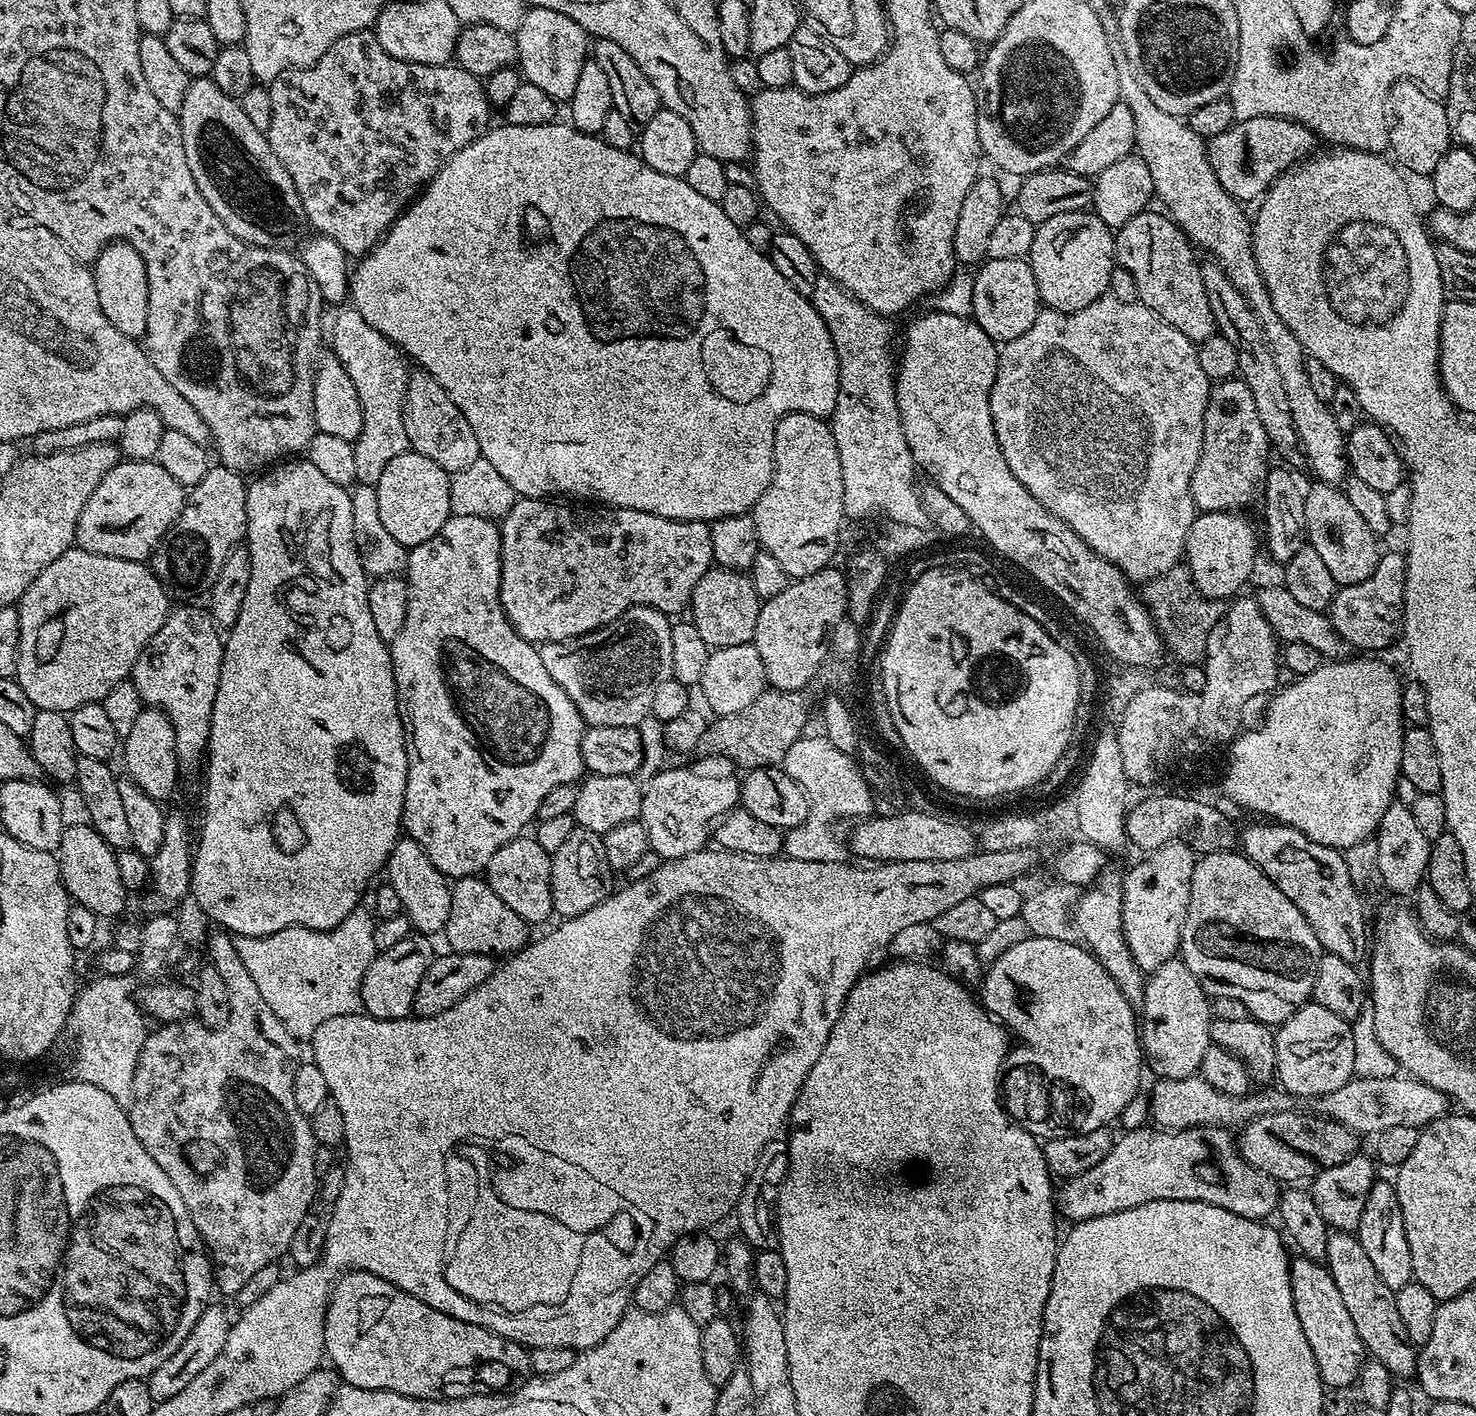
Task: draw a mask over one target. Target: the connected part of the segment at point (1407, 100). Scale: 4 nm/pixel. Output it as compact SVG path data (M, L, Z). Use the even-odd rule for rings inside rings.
M1399 80L1393 84L1386 101L1386 144L1390 152L1392 148L1391 159L1405 173L1428 178L1452 143L1445 105L1414 80Z

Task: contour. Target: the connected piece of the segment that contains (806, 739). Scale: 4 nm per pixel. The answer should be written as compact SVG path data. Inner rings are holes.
M803 736L790 746L784 755L782 767L788 776L802 786L808 800L807 818L798 826L787 829L783 835L783 853L796 861L842 862L846 856L846 836L840 833L840 820L864 818L875 809L874 793L861 765L855 757L843 754L823 736Z

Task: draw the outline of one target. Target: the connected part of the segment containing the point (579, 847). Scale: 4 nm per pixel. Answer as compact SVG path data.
M576 827L566 838L566 843L556 852L551 853L550 894L552 895L552 910L557 917L567 918L586 914L598 902L612 895L614 873L610 862L606 862L606 846L603 835L594 830Z

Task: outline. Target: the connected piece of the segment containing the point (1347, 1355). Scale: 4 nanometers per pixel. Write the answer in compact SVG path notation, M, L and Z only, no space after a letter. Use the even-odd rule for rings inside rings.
M1297 1255L1290 1264L1290 1286L1294 1314L1298 1314L1298 1322L1302 1322L1302 1334L1306 1334L1310 1350L1314 1350L1314 1362L1320 1371L1320 1379L1329 1388L1347 1389L1355 1385L1360 1365L1366 1359L1366 1349L1362 1338L1358 1338L1358 1330L1354 1330L1354 1321L1327 1267L1319 1260L1308 1260L1305 1256Z

